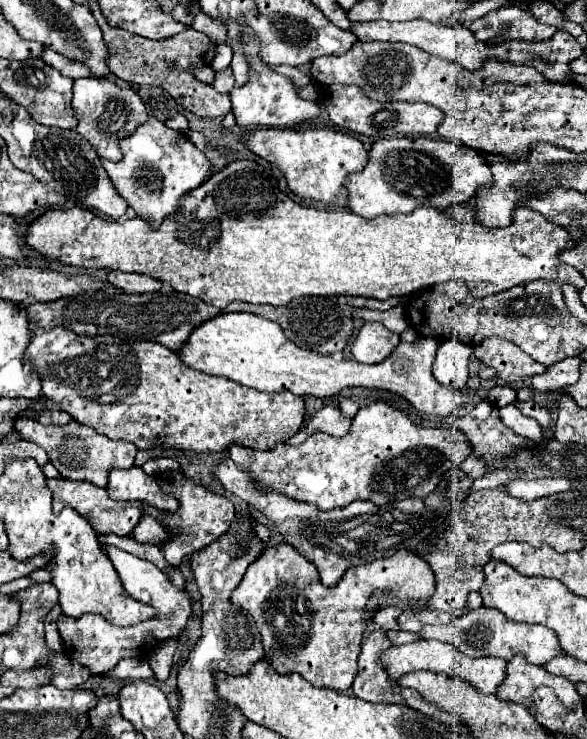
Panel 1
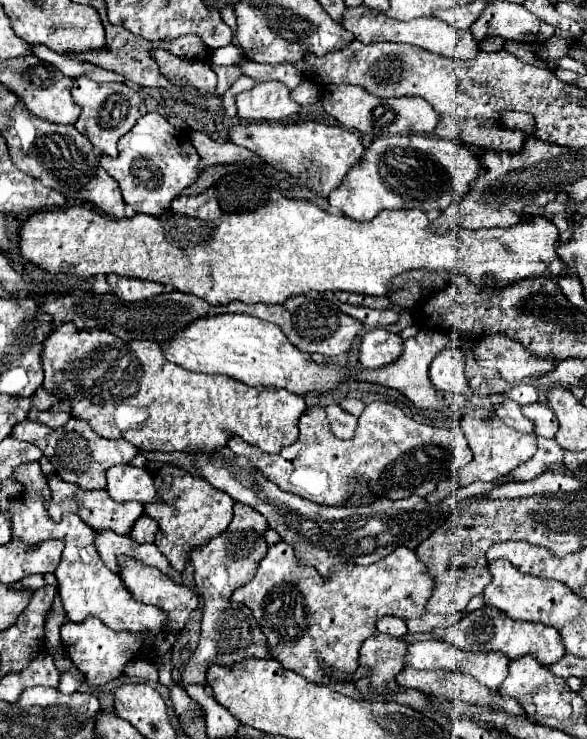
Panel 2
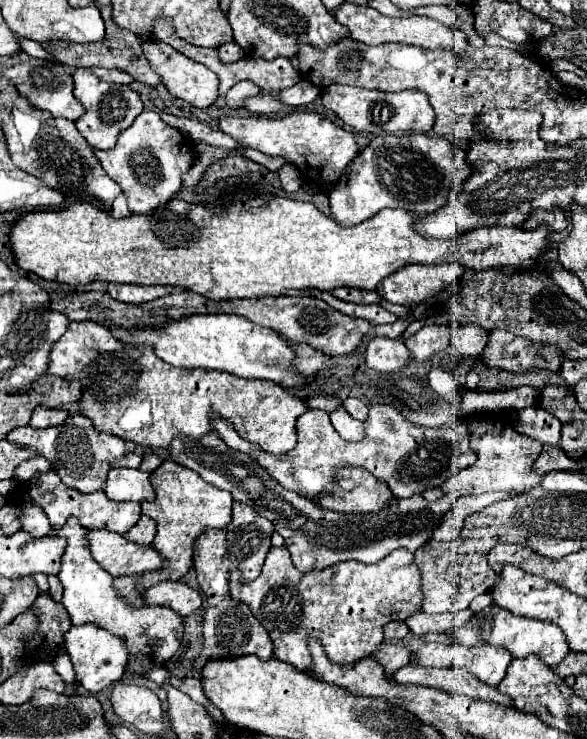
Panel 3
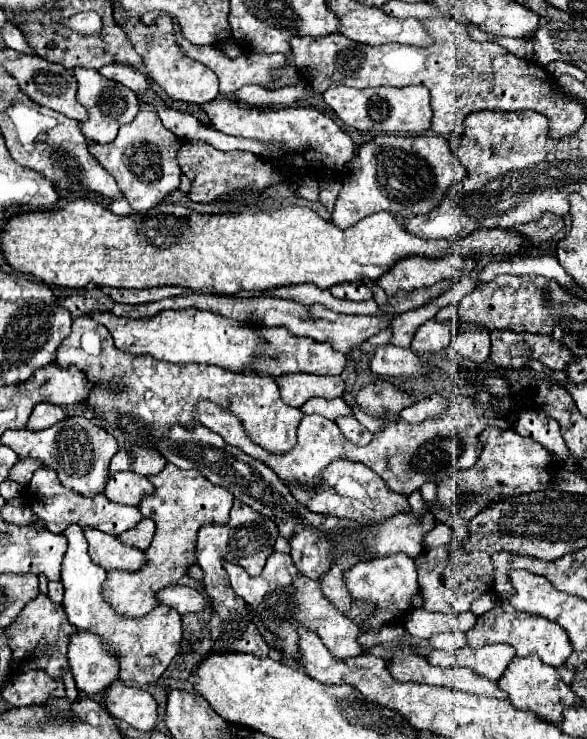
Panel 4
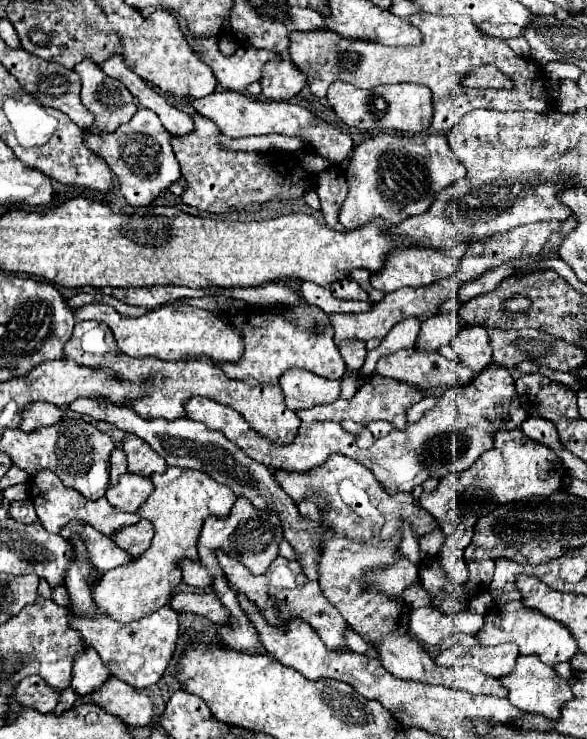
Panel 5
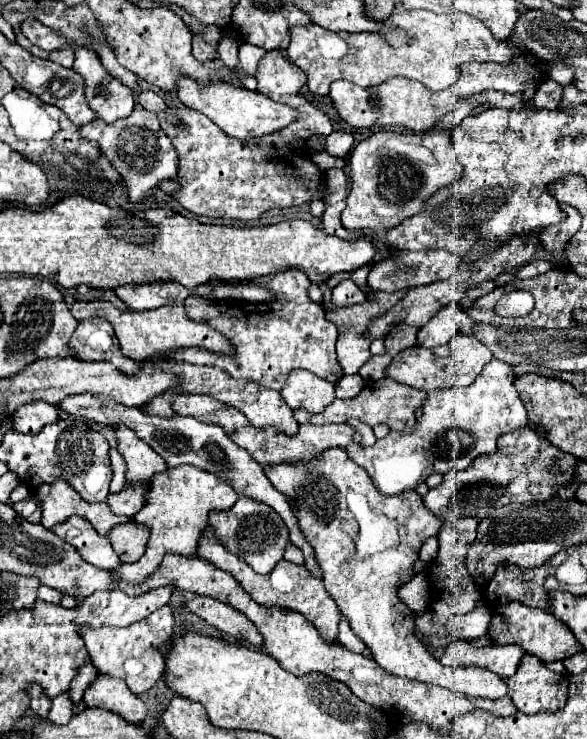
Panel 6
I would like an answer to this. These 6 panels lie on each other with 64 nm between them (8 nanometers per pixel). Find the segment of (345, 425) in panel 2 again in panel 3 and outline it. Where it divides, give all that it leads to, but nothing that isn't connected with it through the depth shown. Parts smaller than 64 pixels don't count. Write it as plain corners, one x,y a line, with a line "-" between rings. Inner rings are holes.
344,408
332,412
330,420
332,420
336,432
344,440
348,440
348,442
360,442
364,438
364,426
362,426
362,422
356,420
356,418
352,418

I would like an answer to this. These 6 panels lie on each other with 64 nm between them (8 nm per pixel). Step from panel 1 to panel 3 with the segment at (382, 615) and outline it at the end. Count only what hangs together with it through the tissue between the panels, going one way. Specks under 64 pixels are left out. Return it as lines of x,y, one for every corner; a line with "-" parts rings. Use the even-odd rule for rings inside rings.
392,621
384,626
384,640
386,641
402,639
408,633
409,629
404,621

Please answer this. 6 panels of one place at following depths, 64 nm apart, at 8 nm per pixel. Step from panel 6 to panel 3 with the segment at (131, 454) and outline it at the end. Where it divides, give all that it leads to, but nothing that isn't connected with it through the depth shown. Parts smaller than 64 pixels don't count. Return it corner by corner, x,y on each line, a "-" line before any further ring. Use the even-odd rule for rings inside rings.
144,454
144,456
142,456
140,470
142,470
142,472
154,472
162,462
164,462
164,460
162,460
160,456
156,456
156,454

